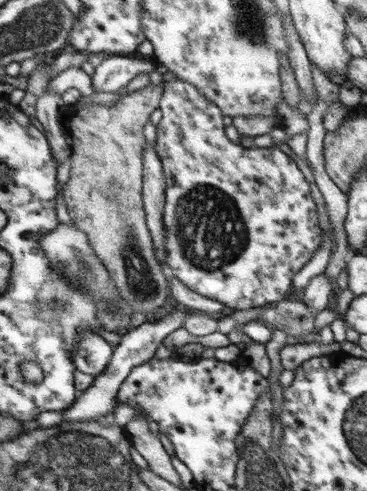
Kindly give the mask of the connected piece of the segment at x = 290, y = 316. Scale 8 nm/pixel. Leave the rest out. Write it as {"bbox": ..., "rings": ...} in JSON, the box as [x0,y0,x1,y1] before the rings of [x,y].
{"bbox":[260,301,315,337],"rings":[[[285,301],[263,306],[260,320],[272,330],[285,332],[287,335],[308,337],[314,331],[315,313],[300,301]]]}

